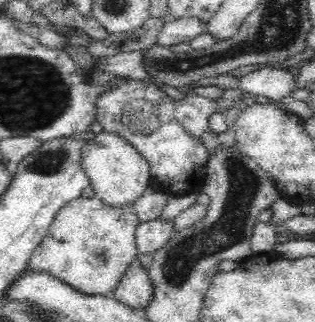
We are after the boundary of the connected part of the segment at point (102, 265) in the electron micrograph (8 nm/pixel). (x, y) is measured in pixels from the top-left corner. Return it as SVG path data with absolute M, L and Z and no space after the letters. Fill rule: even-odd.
M97 196L72 199L55 214L26 267L46 271L84 295L110 295L137 255L135 233L139 224L132 206L107 206Z

